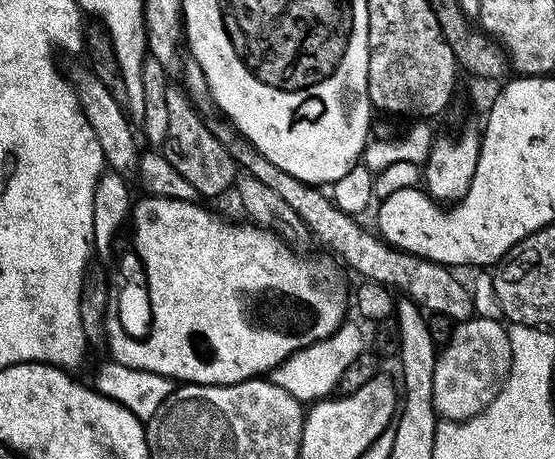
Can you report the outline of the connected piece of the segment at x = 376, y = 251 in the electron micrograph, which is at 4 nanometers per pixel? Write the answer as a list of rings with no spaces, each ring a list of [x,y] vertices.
[[[219,120],[210,123],[210,131],[220,141],[220,145],[228,149],[234,163],[247,176],[258,179],[288,202],[288,205],[303,219],[313,238],[334,251],[352,270],[362,275],[361,278],[384,284],[405,298],[413,300],[427,312],[440,313],[450,318],[451,322],[462,322],[475,316],[471,290],[454,278],[455,274],[449,268],[410,252],[401,252],[398,248],[389,246],[377,234],[368,233],[353,216],[344,213],[335,206],[327,194],[325,196],[320,192],[323,190],[300,182],[298,178],[292,177],[279,166],[273,165],[247,139],[234,130],[232,123]]]

